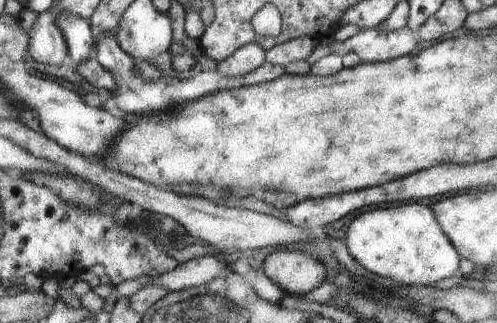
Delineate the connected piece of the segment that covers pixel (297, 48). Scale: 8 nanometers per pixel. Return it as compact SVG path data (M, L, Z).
M307 36L287 40L266 50L265 61L283 67L292 61L306 59L317 43L318 40Z

